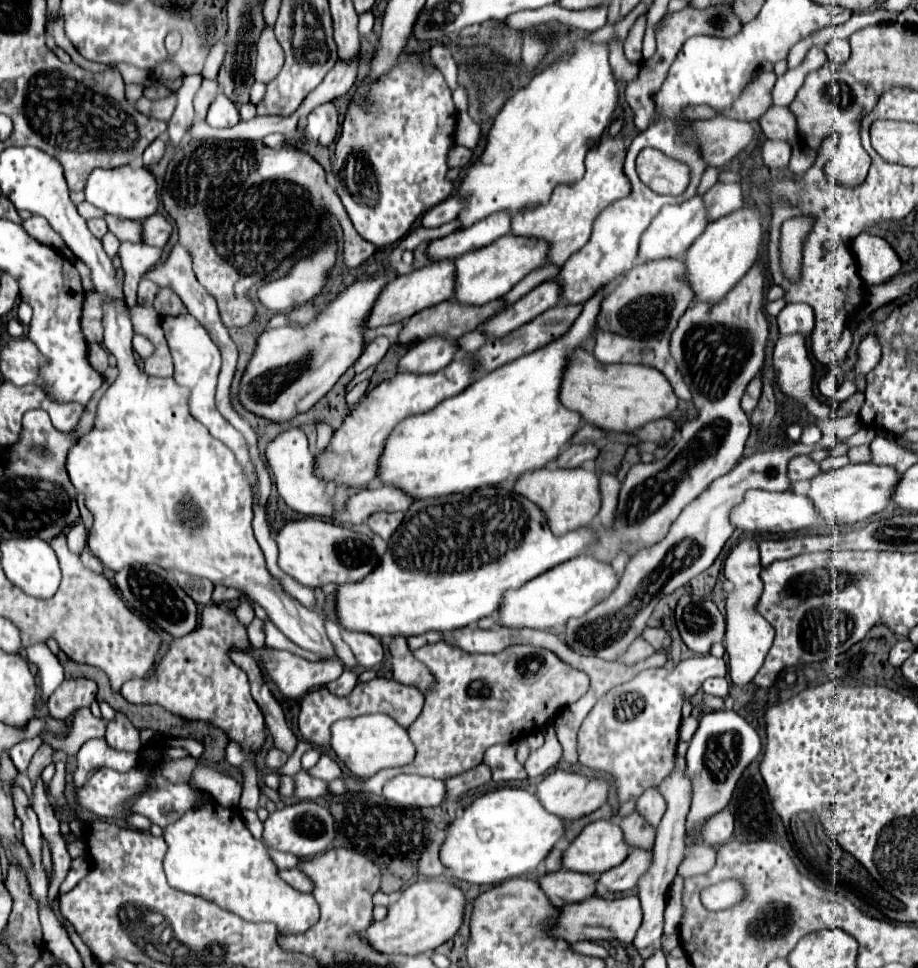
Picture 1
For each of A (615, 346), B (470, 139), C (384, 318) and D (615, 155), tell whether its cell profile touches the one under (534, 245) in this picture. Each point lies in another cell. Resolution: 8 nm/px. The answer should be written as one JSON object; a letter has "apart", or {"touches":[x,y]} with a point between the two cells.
{"A":"apart","B":"apart","C":{"touches":[455,279]},"D":{"touches":[535,237]}}

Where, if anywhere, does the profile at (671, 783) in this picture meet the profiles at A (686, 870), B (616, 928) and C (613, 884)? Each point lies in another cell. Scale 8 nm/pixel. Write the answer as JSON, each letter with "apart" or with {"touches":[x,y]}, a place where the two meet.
{"A":{"touches":[683,858]},"B":{"touches":[642,915]},"C":{"touches":[645,870]}}

